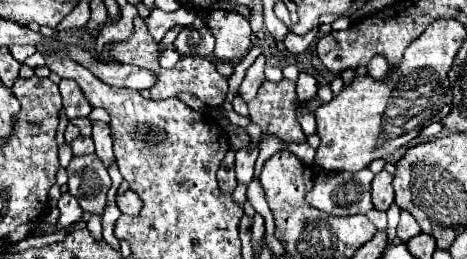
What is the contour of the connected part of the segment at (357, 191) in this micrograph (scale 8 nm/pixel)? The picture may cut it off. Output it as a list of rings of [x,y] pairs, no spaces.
[[[369,168],[359,172],[319,172],[307,202],[331,216],[365,214],[373,210],[371,180],[373,172]]]

